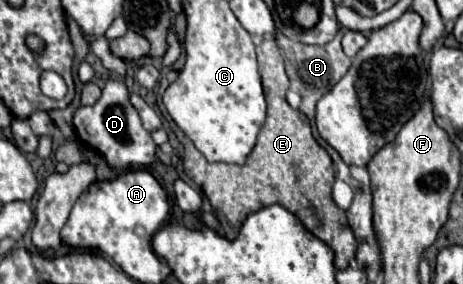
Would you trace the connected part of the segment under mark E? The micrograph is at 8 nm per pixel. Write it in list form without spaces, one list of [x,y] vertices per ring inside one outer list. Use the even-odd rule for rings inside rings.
[[[264,36],[264,42],[256,46],[256,52],[258,52],[258,64],[260,64],[268,114],[252,154],[242,166],[222,164],[222,162],[210,164],[188,138],[182,138],[182,144],[186,148],[184,172],[204,190],[214,212],[222,216],[220,217],[222,232],[228,240],[234,240],[238,236],[240,226],[248,214],[260,210],[262,206],[282,204],[284,208],[294,212],[314,236],[318,236],[322,242],[326,242],[334,250],[336,268],[348,268],[350,260],[356,254],[358,244],[356,244],[354,232],[344,230],[346,212],[338,208],[336,202],[332,200],[332,184],[336,180],[332,158],[314,140],[308,118],[286,102],[288,76],[284,72],[282,52],[274,36]]]

